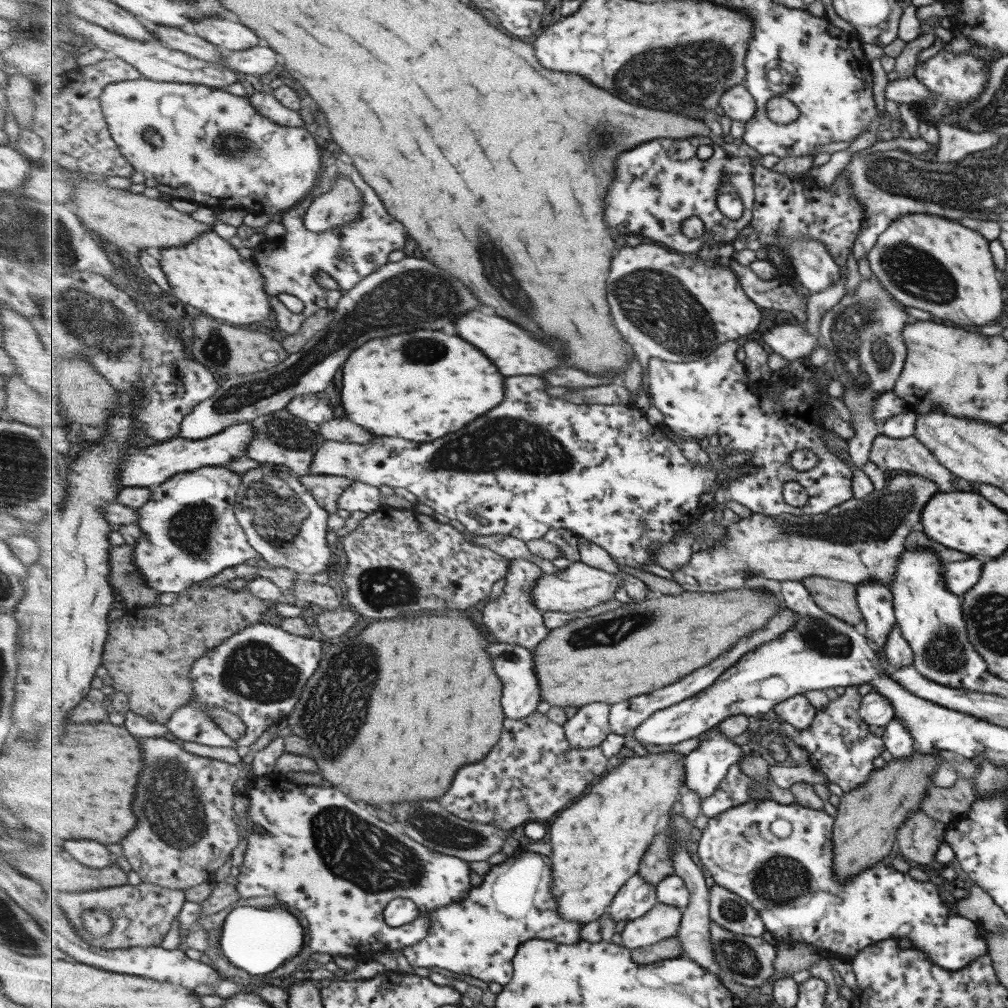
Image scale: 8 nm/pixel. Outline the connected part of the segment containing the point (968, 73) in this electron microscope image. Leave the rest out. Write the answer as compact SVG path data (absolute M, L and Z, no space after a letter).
M942 49L936 56L915 66L915 78L920 84L924 84L932 95L926 98L925 102L917 101L909 104L910 108L917 113L920 121L927 121L926 117L929 115L932 120L942 120L944 124L962 129L959 109L964 109L981 98L990 79L993 62L992 60L984 62L984 58L976 58L966 51L954 54L954 52L946 52Z

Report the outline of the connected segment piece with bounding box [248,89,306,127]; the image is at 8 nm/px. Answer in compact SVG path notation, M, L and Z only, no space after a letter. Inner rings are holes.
M269 89L256 92L252 96L253 103L265 116L269 116L273 122L282 123L291 127L306 126L306 120L300 112L285 106L278 97Z

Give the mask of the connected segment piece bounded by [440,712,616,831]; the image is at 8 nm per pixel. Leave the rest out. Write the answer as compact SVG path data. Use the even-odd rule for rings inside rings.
M536 712L522 720L508 718L504 734L506 736L498 744L498 750L494 750L494 754L490 754L486 762L466 766L466 770L458 774L454 790L450 790L450 794L440 800L450 812L471 821L493 824L507 831L529 822L549 822L550 826L554 826L559 815L574 806L574 803L587 798L595 783L602 782L602 778L606 778L616 767L615 762L610 762L610 758L604 756L601 746L586 750L572 746L566 726L554 722L549 713Z

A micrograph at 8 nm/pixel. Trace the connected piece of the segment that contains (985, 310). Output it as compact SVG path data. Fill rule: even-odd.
M914 212L893 220L878 236L876 244L867 254L867 259L873 276L904 306L926 310L932 317L938 317L946 323L952 321L957 326L976 329L1002 317L1007 309L1002 296L1002 283L998 280L988 244L990 241L982 234L962 226L956 220Z

